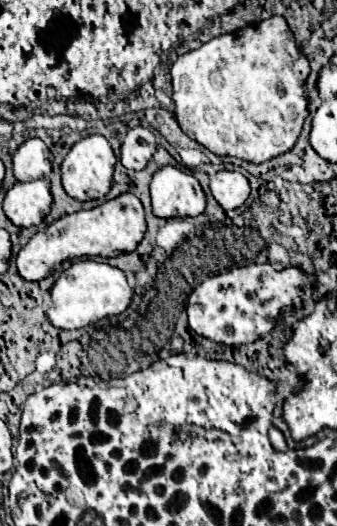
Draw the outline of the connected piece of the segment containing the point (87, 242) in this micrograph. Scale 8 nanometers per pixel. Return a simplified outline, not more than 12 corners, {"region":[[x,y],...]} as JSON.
{"region":[[126,192],[62,216],[18,252],[24,280],[64,260],[134,252],[142,202]]}

